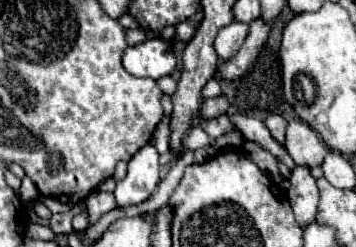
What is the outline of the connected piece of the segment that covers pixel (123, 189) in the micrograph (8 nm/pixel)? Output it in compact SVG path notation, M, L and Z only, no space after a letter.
M145 145L127 165L127 175L117 183L113 195L117 205L135 205L151 197L159 185L159 155L153 145Z

